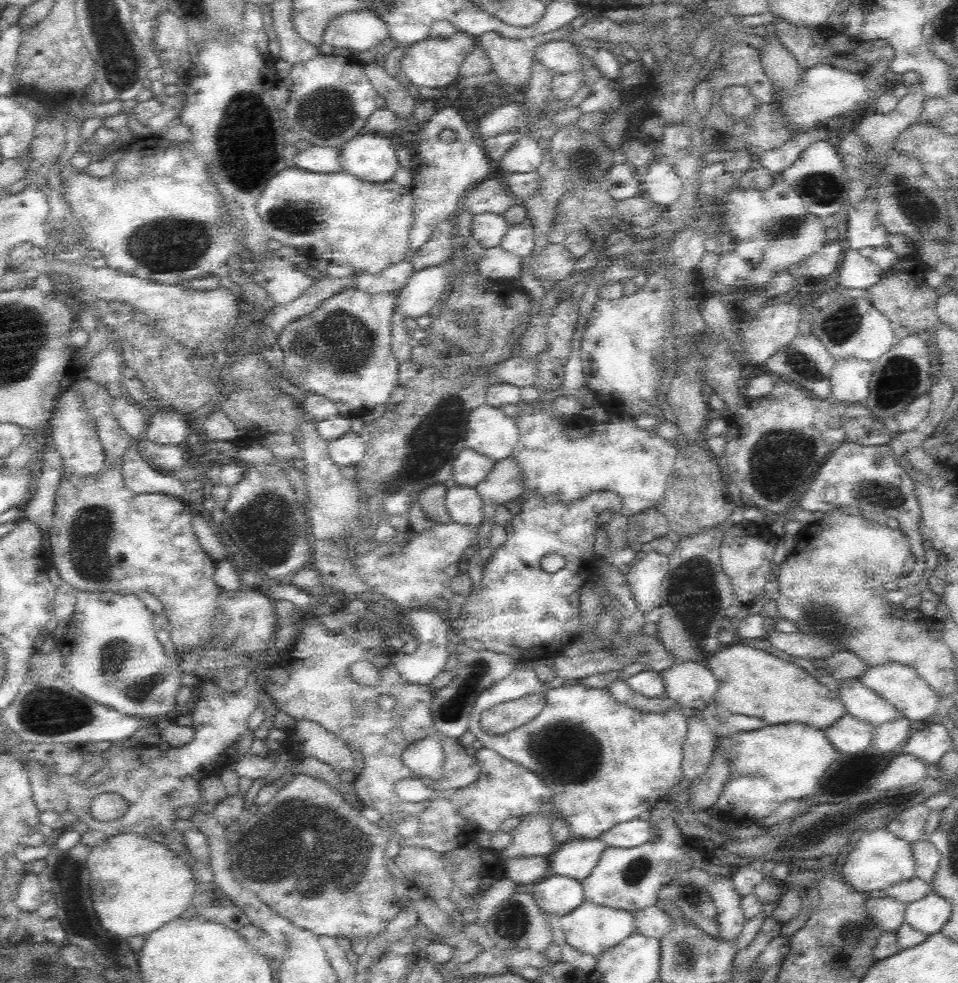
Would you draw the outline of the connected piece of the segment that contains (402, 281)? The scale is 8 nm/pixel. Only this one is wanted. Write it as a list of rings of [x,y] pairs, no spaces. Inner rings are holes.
[[[410,258],[400,260],[396,264],[390,264],[390,268],[386,268],[384,272],[372,276],[372,274],[354,274],[352,276],[352,286],[362,290],[362,292],[370,292],[370,294],[378,294],[378,292],[400,292],[408,280],[412,278],[414,270],[412,270],[412,262]]]

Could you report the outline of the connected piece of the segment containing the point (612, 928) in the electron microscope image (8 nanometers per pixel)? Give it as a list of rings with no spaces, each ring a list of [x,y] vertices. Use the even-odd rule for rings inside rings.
[[[582,902],[570,914],[560,916],[556,928],[560,932],[564,932],[566,944],[570,944],[574,950],[578,950],[578,952],[582,952],[586,956],[590,954],[592,958],[600,958],[604,952],[608,952],[610,948],[616,948],[632,932],[636,932],[636,924],[634,924],[632,912],[618,910],[618,908],[608,908],[608,906],[600,906],[600,904],[592,904],[592,902]]]

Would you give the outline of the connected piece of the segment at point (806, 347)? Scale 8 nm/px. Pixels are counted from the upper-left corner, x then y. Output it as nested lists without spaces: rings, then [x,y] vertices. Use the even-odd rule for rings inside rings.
[[[796,334],[792,338],[792,342],[788,346],[780,348],[778,352],[774,352],[766,364],[768,364],[770,372],[780,374],[790,380],[796,380],[800,386],[808,388],[818,398],[828,398],[828,396],[832,396],[830,394],[830,388],[832,388],[830,372],[834,368],[834,362],[836,362],[836,356],[828,352],[828,348],[822,344],[822,340],[816,334],[812,334],[808,338],[804,338],[802,334]]]

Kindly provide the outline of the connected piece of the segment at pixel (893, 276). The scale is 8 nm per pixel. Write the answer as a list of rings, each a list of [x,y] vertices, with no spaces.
[[[914,250],[914,254],[904,256],[904,258],[906,258],[906,262],[892,266],[888,272],[882,274],[882,280],[878,280],[870,288],[870,294],[872,294],[870,302],[892,322],[894,332],[902,328],[902,330],[910,330],[910,336],[916,336],[916,332],[934,334],[942,326],[942,320],[936,312],[940,294],[936,288],[928,286],[928,282],[926,282],[926,272],[932,268],[928,268],[928,264],[924,264],[924,262],[918,262],[916,250]]]

